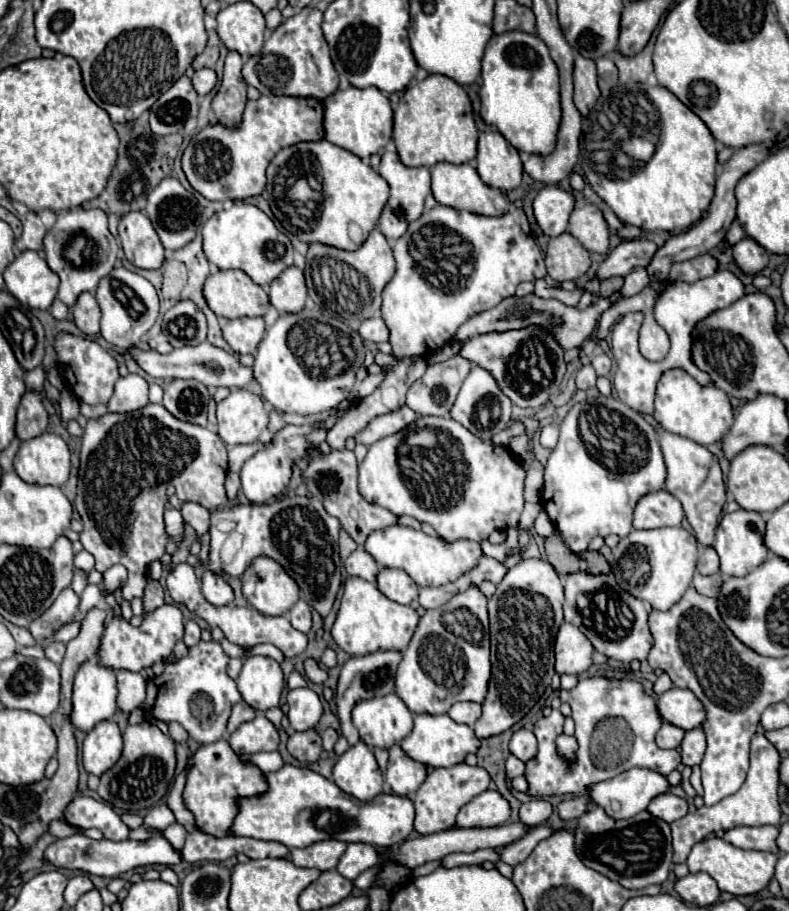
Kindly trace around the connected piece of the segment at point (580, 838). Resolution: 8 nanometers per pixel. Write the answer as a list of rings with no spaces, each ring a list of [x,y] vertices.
[[[591,805],[587,813],[579,817],[575,847],[579,859],[587,867],[599,871],[625,889],[643,889],[663,883],[669,875],[673,857],[671,831],[665,821],[653,817],[647,811],[641,811],[631,819],[611,819],[599,805]]]

